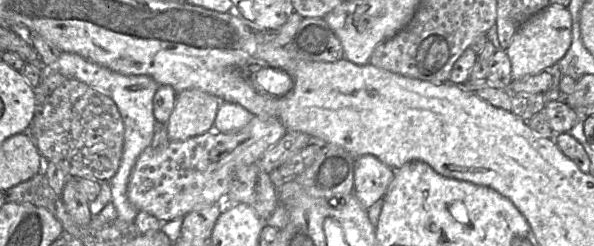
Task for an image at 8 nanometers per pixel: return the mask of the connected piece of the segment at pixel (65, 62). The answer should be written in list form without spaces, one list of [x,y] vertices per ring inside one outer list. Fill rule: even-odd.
[[[61,52],[58,60],[47,68],[51,71],[61,73],[66,78],[75,78],[84,82],[88,86],[110,97],[115,103],[124,124],[122,158],[116,174],[110,181],[99,181],[101,183],[101,191],[96,200],[89,203],[89,211],[93,217],[96,217],[112,201],[119,219],[134,221],[139,211],[128,199],[128,181],[136,160],[151,145],[153,139],[157,124],[153,115],[153,97],[159,84],[153,78],[146,75],[122,75],[116,73],[76,53],[70,52]]]

